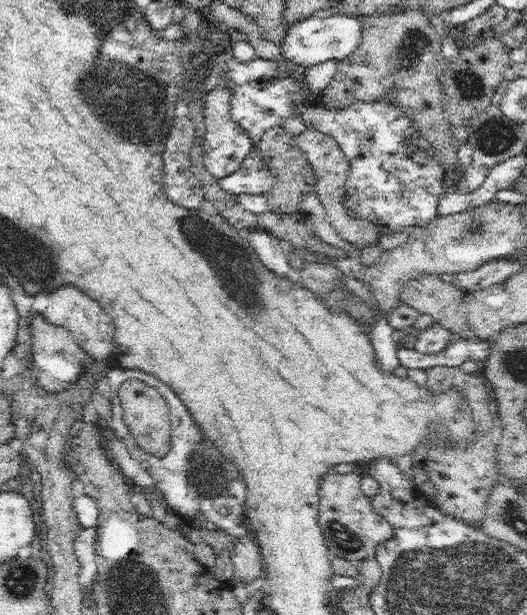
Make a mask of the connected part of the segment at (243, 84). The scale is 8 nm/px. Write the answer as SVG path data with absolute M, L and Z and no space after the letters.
M218 48L214 49L211 54L211 58L213 58L213 66L211 67L211 72L206 76L206 78L203 81L203 84L205 85L207 91L217 88L222 88L225 86L229 86L231 88L231 101L229 101L229 106L231 106L231 109L229 109L229 112L231 112L231 118L233 118L234 122L237 122L245 132L247 132L247 135L249 138L251 138L251 151L248 153L248 155L241 161L241 165L239 165L239 169L235 171L235 173L231 173L231 175L227 175L227 177L222 177L220 180L218 180L218 184L225 190L230 192L232 195L238 196L240 193L245 194L251 194L251 195L259 195L264 194L265 192L268 192L271 189L271 186L275 183L276 175L273 175L269 170L268 167L263 163L263 160L260 158L258 143L261 139L261 136L263 135L263 132L266 131L267 128L274 128L275 126L281 126L285 119L287 117L299 114L302 117L302 120L307 126L310 126L313 124L317 130L331 135L335 141L337 141L337 144L339 144L339 148L341 148L341 151L343 151L343 154L345 154L345 158L349 160L349 173L347 173L347 179L346 179L346 189L345 189L345 195L347 197L346 201L343 202L343 205L345 206L345 210L348 211L348 215L352 217L353 219L357 219L358 221L371 221L375 226L376 229L378 229L378 233L399 233L399 231L405 231L409 229L410 227L415 226L427 226L431 221L434 221L438 217L438 201L439 198L447 191L451 190L449 185L444 181L444 171L443 168L440 166L439 161L437 158L422 149L415 149L413 153L408 153L408 143L414 142L417 138L421 137L421 133L418 131L416 127L414 127L414 123L412 123L410 115L405 115L405 111L402 111L402 109L397 109L390 99L396 94L396 89L393 89L393 91L389 91L389 99L386 99L386 97L381 97L381 101L371 101L371 103L367 103L366 101L353 101L351 105L347 105L345 109L327 109L326 105L324 104L324 101L322 100L322 94L320 93L313 93L309 86L306 84L306 80L304 79L295 79L293 73L289 73L288 69L284 65L279 65L276 61L273 60L266 60L263 58L256 58L254 60L251 60L250 62L239 62L236 58L233 57L233 54L231 51L229 51L229 48Z

